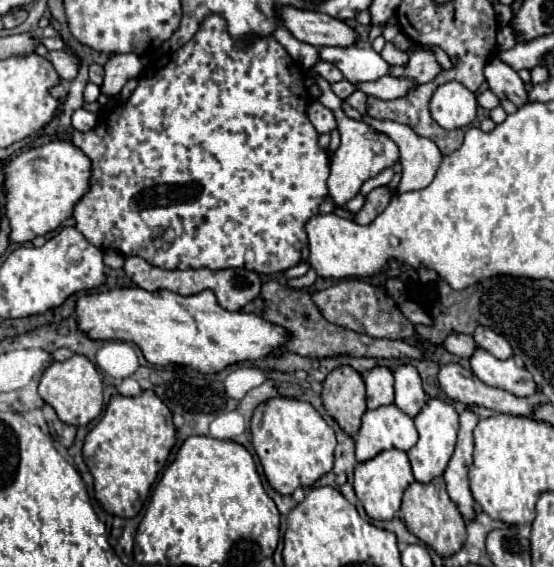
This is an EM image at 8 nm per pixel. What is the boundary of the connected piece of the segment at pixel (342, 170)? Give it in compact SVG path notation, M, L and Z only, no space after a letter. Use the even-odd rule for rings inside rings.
M315 77L315 79L317 79L315 81L317 87L321 89L319 101L335 113L337 129L341 133L341 143L339 143L337 151L331 155L331 175L327 179L327 189L329 189L329 197L333 199L335 205L345 205L349 199L353 199L359 193L361 185L367 179L377 177L383 169L389 169L399 161L399 149L385 133L371 129L365 121L349 119L343 113L343 107L341 107L343 101L339 97L335 97L335 93L331 91L331 85L323 77Z

